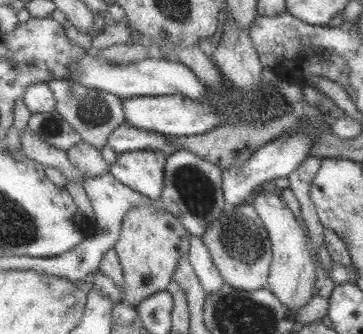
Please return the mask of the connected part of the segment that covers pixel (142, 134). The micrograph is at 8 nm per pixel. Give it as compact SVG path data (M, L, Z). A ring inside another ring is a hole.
M127 123L117 126L115 131L109 134L108 145L117 155L133 150L161 150L168 156L176 149L165 135L139 129Z

